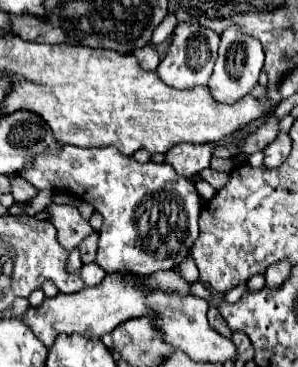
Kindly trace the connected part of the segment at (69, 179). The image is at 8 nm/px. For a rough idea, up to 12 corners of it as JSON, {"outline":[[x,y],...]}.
{"outline":[[62,146],[20,172],[104,216],[108,274],[170,270],[202,200],[168,164]]}

